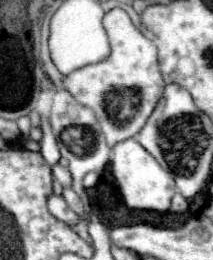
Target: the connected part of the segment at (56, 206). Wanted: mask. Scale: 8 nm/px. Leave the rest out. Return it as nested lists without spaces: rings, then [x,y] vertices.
[[[50,194],[50,196],[48,196],[48,210],[50,210],[58,220],[62,220],[62,222],[66,222],[66,224],[70,224],[70,226],[74,226],[74,224],[78,222],[78,216],[76,216],[72,210],[68,210],[68,204],[66,204],[64,198],[58,196],[58,194]]]

